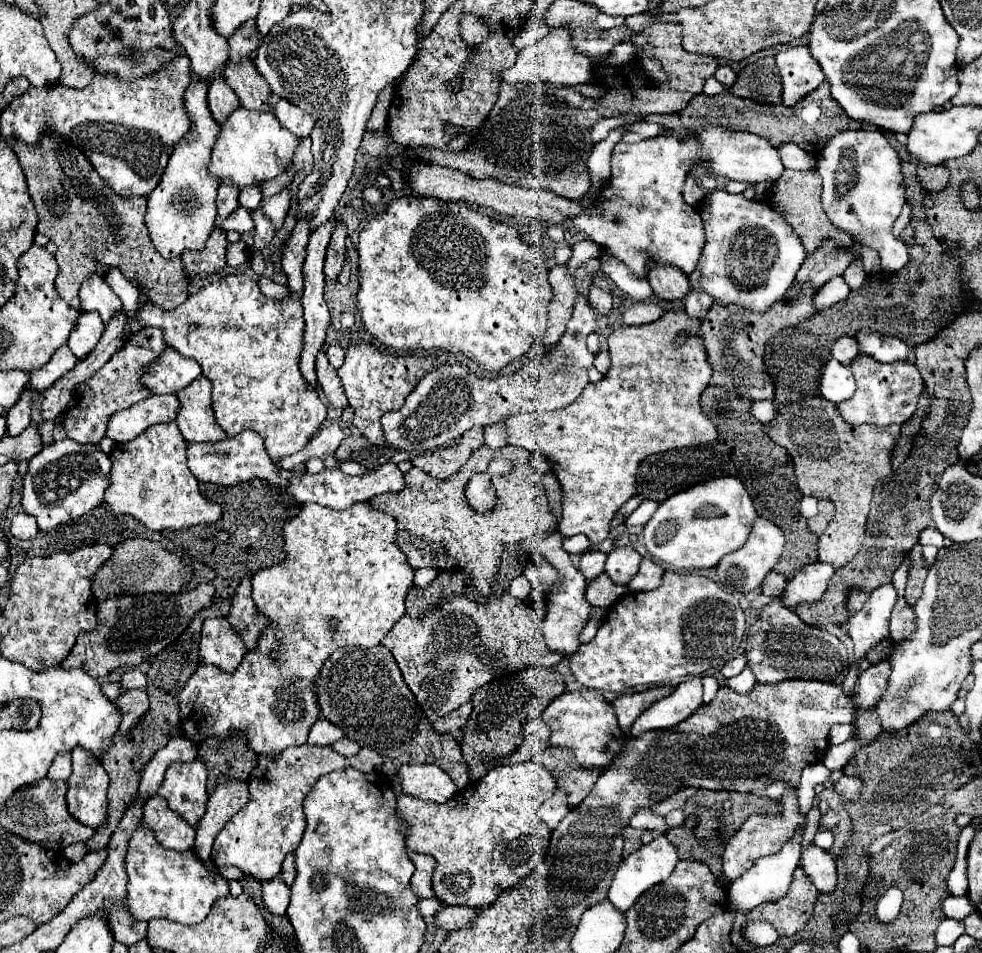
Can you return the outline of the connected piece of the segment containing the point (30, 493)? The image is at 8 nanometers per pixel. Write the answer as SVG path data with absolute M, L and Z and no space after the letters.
M73 439L53 441L41 455L35 455L29 461L29 471L23 477L21 505L25 513L37 519L39 531L51 531L103 503L105 489L109 487L109 471L111 461L97 445L79 445Z

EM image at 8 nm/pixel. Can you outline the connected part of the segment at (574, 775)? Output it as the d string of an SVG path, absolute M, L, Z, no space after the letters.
M555 747L547 749L541 755L541 761L553 773L557 785L567 791L569 807L577 807L589 795L591 787L603 773L603 771L589 771L577 767L577 763L573 763L573 751L561 751Z

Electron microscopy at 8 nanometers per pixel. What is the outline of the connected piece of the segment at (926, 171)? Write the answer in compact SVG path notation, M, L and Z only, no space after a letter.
M919 163L919 181L927 191L941 191L949 183L949 171L943 165L929 167L927 163Z

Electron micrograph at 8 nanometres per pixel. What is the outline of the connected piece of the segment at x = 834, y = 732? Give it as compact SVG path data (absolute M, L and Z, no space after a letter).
M833 725L829 731L829 743L831 745L841 745L845 741L849 741L855 733L855 725Z

